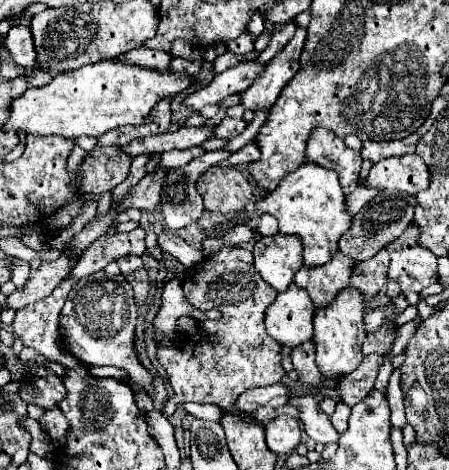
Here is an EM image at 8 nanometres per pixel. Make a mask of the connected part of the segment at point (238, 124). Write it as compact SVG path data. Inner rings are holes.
M225 116L221 120L221 124L217 126L217 138L231 140L231 138L239 136L245 128L247 128L247 122L243 118L229 118L229 116Z

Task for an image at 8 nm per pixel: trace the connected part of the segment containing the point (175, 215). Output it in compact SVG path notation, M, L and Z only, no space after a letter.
M227 150L205 152L193 158L187 166L173 168L169 172L161 192L161 212L165 218L165 226L169 230L185 228L203 216L205 210L203 210L201 194L197 194L195 188L197 174L201 174L201 170L207 170L209 166L219 164L229 156L231 154Z

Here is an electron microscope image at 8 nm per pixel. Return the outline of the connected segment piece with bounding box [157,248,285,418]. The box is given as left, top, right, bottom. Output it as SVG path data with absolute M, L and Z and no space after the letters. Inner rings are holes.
M225 248L219 254L207 256L203 258L195 268L185 272L183 278L183 290L185 290L185 298L201 310L219 310L221 318L219 320L207 320L203 326L199 326L199 330L191 336L179 336L183 342L181 348L165 348L159 346L157 358L161 362L161 366L167 372L167 380L173 388L173 394L169 396L169 402L163 408L163 414L169 418L175 412L177 404L183 402L197 402L197 404L217 404L223 410L231 410L235 414L239 414L233 408L233 402L237 400L237 396L249 388L255 386L269 386L269 384L277 384L283 380L285 370L281 366L281 344L275 342L265 326L263 326L263 314L267 310L269 304L273 304L273 300L277 298L277 290L273 290L255 270L253 266L253 254L249 250L241 250L241 248Z

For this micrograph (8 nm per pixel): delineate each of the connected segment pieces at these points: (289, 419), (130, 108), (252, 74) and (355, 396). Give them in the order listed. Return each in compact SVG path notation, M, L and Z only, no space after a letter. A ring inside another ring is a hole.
M287 414L277 416L269 424L265 424L265 438L269 450L273 450L275 454L291 454L301 440L299 420Z
M109 60L87 64L77 70L57 74L41 88L27 88L25 94L11 100L9 118L3 130L27 134L55 134L77 140L79 136L99 138L103 132L125 124L143 124L149 110L165 96L175 96L195 80L189 76L175 76L171 72L155 72L139 66L115 64Z
M241 62L235 68L229 68L221 74L217 74L207 86L203 86L203 88L195 90L191 96L187 96L183 100L183 106L191 108L193 112L199 112L207 104L219 104L227 96L247 90L249 84L253 82L253 78L257 78L257 74L261 74L261 70L263 70L263 64Z
M371 354L361 362L361 366L357 370L353 370L345 378L337 380L333 390L337 390L337 394L339 394L343 404L355 406L357 402L361 402L373 390L373 384L375 384L375 378L377 378L377 370L379 370L381 362L383 362L381 356Z

